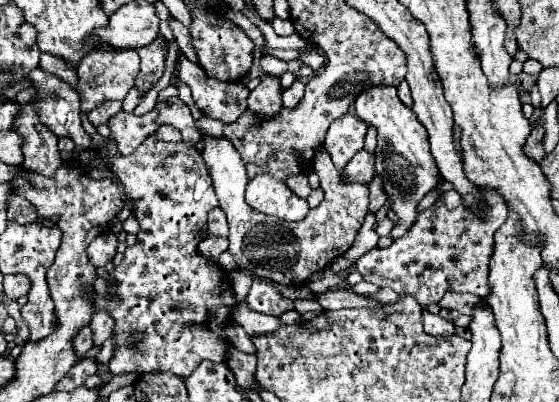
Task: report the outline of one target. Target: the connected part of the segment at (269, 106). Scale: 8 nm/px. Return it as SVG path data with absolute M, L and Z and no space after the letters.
M277 76L261 78L261 84L249 94L249 110L261 118L273 118L281 110L281 84Z

